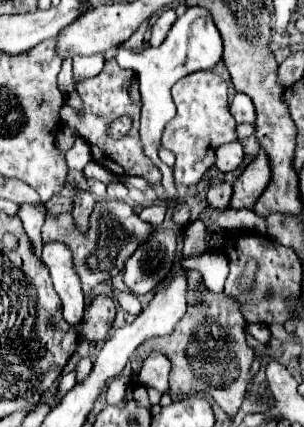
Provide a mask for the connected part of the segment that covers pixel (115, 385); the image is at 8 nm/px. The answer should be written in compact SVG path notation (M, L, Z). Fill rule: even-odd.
M118 376L118 378L114 378L114 380L110 382L110 386L108 386L108 392L106 392L106 400L108 400L108 404L112 404L112 406L120 404L120 402L124 400L126 388L128 388L128 378L126 378L126 376Z

